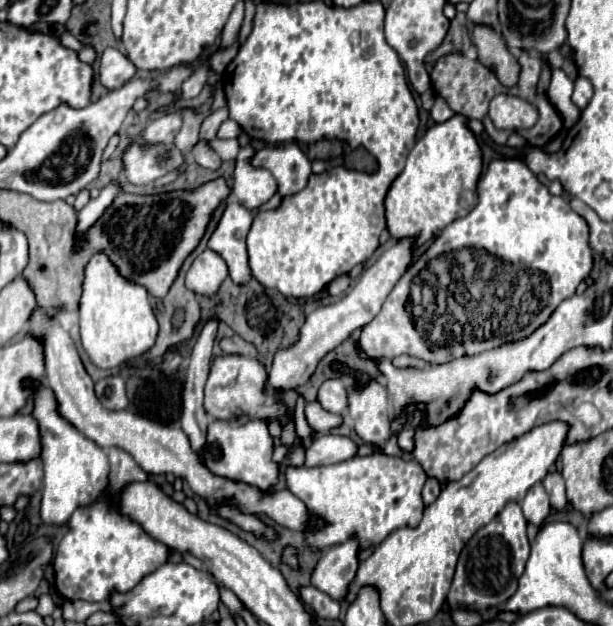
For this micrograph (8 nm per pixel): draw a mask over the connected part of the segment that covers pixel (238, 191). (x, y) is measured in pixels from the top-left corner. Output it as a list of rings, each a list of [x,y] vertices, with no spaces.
[[[241,148],[235,164],[233,174],[233,186],[231,192],[237,196],[239,204],[253,210],[259,208],[263,202],[267,202],[277,192],[277,180],[269,170],[261,170],[259,166],[253,166],[253,148]]]

